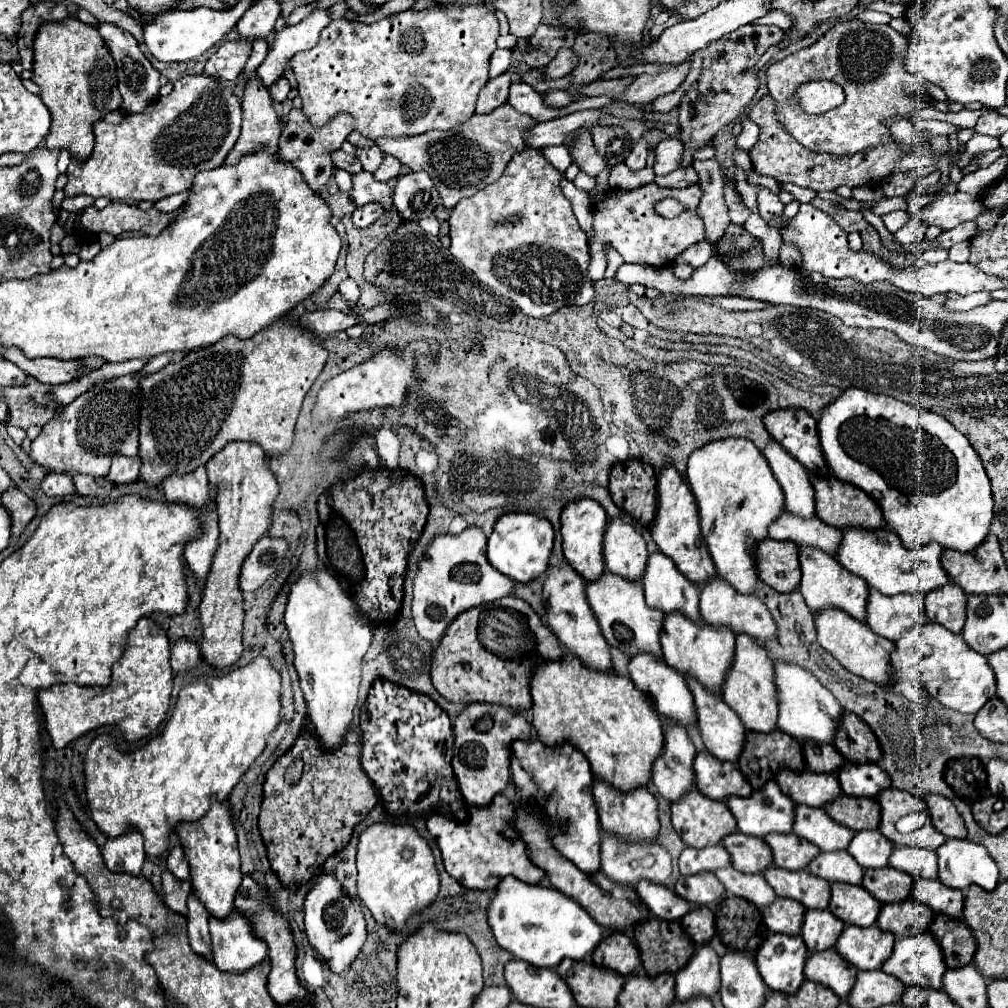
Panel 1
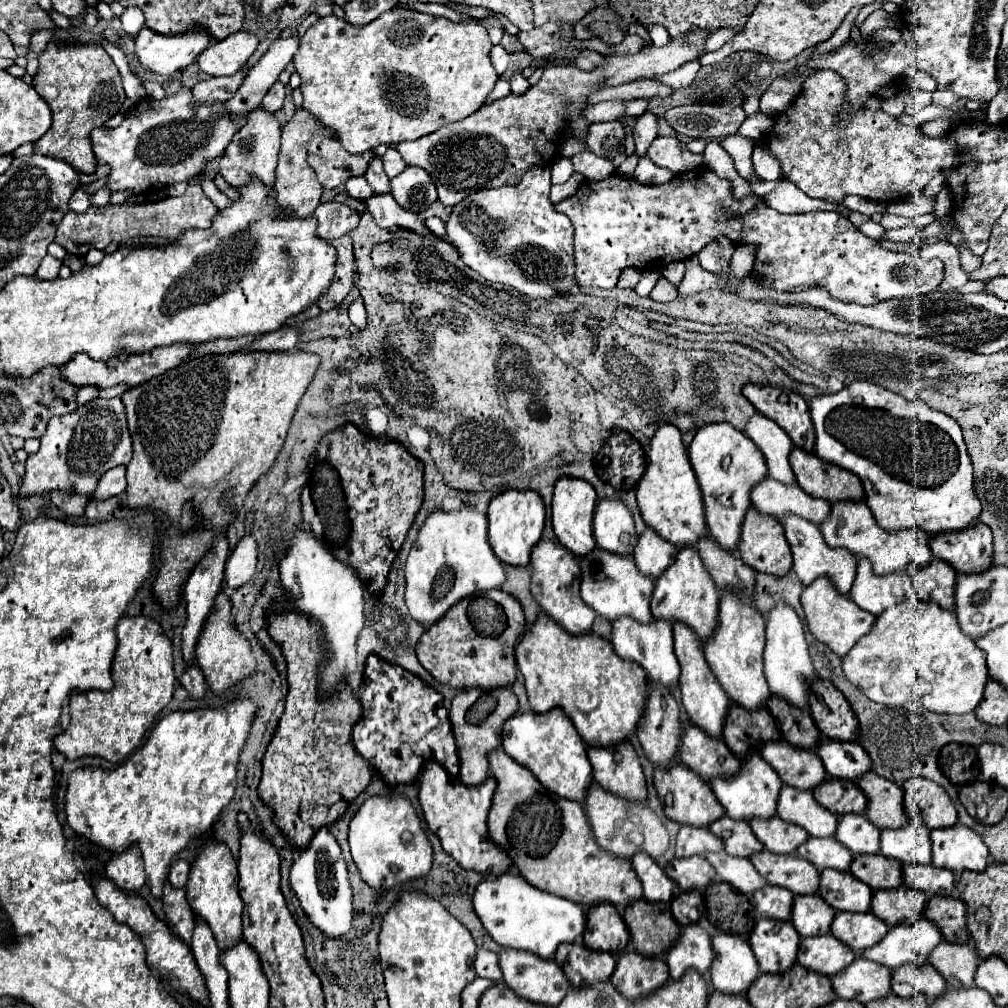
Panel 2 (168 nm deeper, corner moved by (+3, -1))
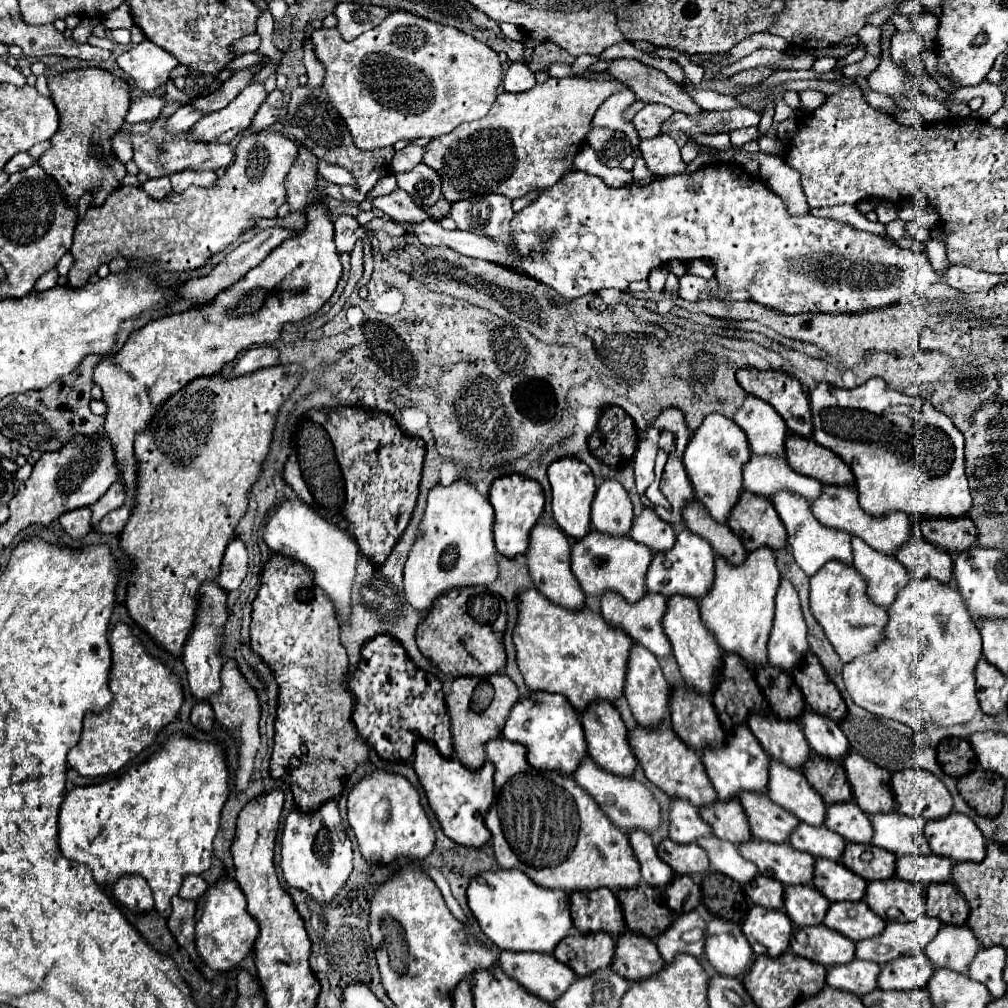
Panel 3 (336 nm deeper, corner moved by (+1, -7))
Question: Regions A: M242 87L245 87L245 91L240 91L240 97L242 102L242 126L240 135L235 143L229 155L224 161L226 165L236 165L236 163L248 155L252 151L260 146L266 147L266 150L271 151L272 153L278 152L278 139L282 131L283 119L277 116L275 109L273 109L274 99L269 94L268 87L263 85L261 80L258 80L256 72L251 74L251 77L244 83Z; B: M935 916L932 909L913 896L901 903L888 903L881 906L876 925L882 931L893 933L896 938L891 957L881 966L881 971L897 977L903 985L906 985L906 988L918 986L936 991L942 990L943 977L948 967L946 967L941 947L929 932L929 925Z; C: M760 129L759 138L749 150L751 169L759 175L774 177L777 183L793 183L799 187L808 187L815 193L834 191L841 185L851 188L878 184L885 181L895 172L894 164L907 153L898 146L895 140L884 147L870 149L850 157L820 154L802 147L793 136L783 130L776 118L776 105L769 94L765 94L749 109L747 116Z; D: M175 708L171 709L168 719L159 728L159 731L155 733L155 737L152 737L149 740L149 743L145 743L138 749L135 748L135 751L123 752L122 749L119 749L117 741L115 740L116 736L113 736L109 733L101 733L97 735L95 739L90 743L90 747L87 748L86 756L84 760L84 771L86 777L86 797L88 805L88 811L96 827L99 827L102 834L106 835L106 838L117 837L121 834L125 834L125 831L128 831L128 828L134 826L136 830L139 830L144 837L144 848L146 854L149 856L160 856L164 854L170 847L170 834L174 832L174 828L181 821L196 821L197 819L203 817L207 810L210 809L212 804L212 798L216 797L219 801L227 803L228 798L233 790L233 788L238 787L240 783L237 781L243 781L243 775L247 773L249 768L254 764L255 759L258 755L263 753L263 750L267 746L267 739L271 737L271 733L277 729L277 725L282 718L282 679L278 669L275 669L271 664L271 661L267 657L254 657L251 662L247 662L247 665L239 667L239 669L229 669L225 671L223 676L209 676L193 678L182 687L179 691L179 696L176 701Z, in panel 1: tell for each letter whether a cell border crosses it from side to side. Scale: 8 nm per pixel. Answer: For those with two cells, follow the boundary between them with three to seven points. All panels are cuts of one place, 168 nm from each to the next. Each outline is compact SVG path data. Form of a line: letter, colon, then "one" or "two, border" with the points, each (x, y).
A: one
B: two, border (928, 932), (898, 936), (896, 938)
C: one
D: one

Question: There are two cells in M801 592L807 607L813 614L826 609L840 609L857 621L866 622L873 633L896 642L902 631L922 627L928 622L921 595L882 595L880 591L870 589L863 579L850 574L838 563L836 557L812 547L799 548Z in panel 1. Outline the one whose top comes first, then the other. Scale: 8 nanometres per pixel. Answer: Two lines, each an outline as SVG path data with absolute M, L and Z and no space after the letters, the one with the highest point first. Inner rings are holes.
M800 547L799 564L801 582L798 590L813 614L821 613L826 609L840 609L857 621L867 621L867 598L870 587L863 579L845 570L845 567L838 563L836 557L831 557L817 548Z
M869 589L866 625L873 633L896 642L902 631L928 622L921 595L882 595Z

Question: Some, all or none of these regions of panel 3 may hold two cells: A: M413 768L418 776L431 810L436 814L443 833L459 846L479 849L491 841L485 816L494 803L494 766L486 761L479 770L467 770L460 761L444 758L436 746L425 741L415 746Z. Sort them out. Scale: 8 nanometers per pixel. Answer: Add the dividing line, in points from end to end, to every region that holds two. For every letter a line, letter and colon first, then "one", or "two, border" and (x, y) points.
A: one

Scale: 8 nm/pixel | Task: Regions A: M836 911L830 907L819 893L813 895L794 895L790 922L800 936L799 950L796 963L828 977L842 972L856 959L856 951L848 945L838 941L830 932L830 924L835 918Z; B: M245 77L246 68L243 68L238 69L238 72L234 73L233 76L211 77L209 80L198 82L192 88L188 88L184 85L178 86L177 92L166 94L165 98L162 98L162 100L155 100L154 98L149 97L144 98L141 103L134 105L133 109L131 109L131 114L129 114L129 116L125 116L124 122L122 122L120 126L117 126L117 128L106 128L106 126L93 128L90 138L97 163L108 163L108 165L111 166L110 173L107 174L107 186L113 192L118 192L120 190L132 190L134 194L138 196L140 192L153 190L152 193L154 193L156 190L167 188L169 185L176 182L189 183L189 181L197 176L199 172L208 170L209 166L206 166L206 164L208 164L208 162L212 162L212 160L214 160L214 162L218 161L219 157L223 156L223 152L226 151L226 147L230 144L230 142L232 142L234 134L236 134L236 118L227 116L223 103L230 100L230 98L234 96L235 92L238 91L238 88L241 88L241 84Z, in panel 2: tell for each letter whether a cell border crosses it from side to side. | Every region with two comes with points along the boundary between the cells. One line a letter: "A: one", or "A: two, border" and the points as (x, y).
A: two, border (828, 932), (814, 935), (800, 937)
B: two, border (191, 88), (192, 101), (196, 104), (223, 102)

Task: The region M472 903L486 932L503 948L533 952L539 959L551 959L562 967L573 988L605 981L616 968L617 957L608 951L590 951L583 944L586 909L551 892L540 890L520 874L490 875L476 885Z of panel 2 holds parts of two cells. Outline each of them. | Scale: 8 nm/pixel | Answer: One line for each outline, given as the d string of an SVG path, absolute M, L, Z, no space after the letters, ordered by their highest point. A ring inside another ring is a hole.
M504 872L490 875L476 885L472 903L486 932L503 948L533 952L539 959L551 959L562 943L573 943L583 937L586 909L551 892L540 890L520 874Z
M582 939L560 944L552 958L562 967L573 988L608 980L617 962L617 957L608 951L590 951Z

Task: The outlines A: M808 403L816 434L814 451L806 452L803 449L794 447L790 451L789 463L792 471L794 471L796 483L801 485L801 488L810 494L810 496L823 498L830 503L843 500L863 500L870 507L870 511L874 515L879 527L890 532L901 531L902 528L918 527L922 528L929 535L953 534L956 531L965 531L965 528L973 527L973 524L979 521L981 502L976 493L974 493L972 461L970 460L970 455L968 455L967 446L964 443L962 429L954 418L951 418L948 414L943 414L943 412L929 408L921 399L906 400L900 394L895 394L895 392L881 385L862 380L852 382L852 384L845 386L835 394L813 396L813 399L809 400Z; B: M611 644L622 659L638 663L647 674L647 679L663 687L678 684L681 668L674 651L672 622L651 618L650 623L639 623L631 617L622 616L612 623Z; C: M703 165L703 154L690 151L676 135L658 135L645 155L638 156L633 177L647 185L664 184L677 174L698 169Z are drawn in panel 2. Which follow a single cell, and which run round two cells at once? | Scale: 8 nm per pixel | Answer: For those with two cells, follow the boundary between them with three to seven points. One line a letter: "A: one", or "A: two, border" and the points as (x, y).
A: two, border (812, 452), (827, 462), (851, 471), (861, 483), (863, 499)
B: one
C: two, border (645, 155), (657, 165), (666, 167), (674, 175)

